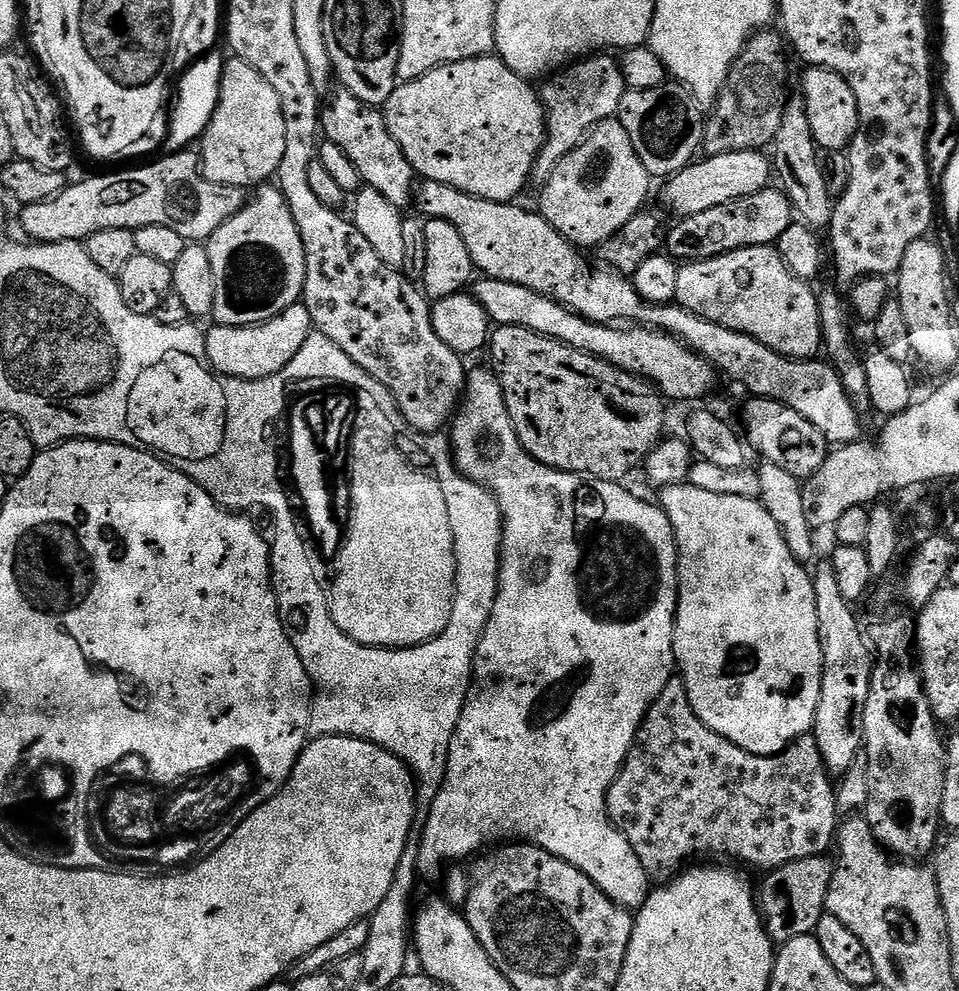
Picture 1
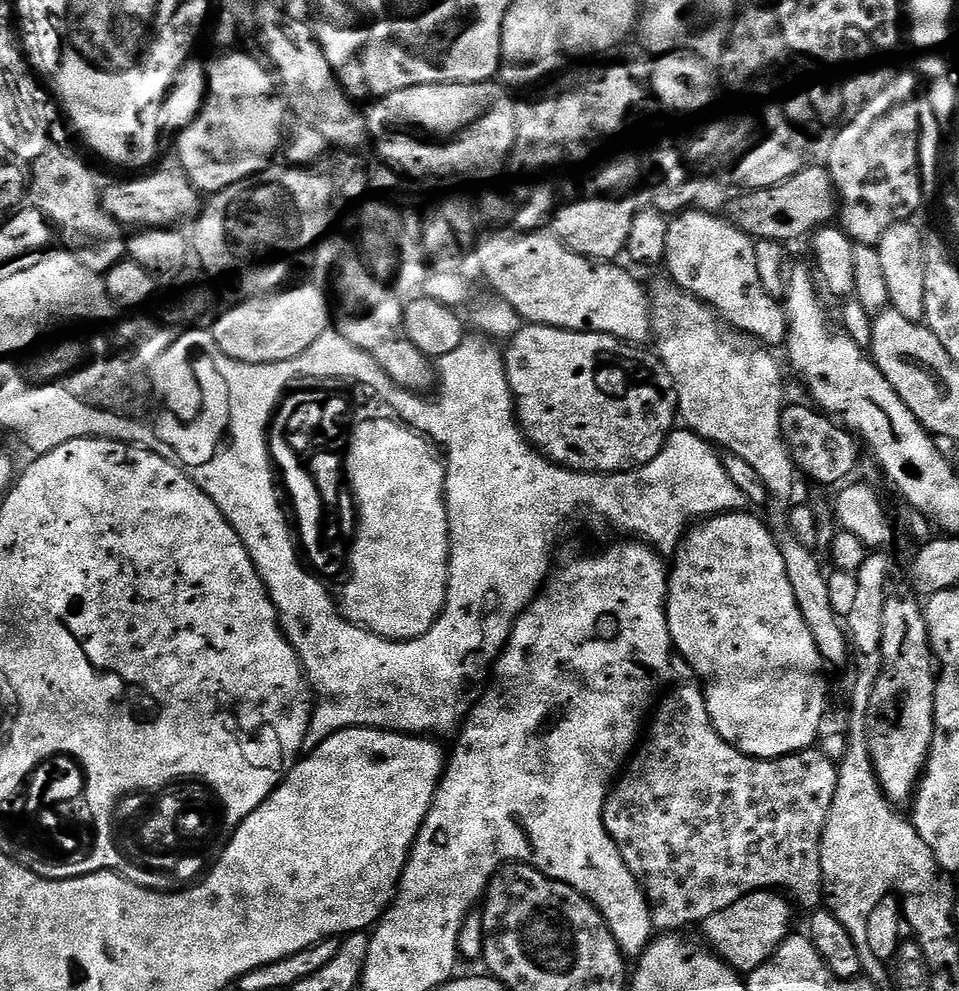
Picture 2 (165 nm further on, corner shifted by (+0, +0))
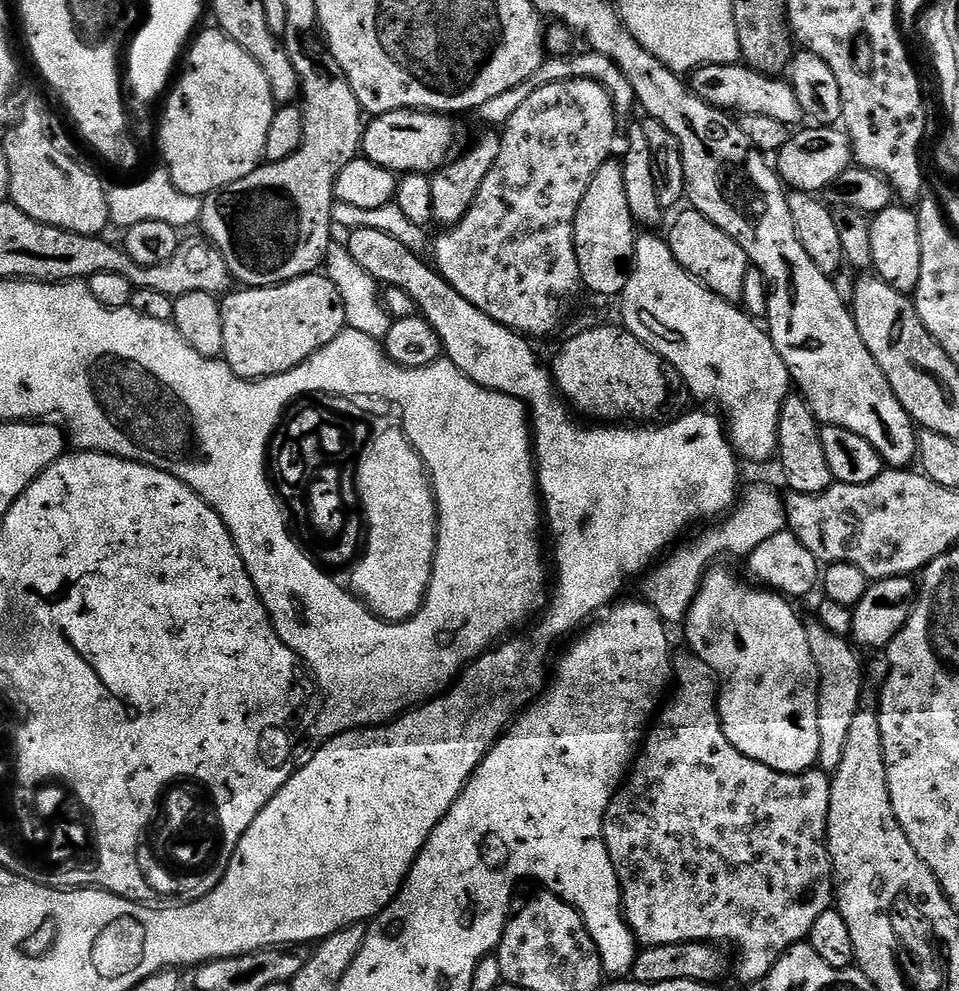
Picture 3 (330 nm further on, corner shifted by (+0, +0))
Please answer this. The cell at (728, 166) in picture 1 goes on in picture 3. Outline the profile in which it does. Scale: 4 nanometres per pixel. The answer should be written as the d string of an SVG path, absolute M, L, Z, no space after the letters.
M804 126L799 130L793 131L788 137L788 141L781 146L778 155L774 160L774 167L781 180L789 189L797 192L807 192L820 194L833 186L835 180L839 178L853 163L852 146L848 142L847 132L836 126Z

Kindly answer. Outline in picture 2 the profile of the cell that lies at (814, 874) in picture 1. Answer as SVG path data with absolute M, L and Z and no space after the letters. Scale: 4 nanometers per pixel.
M776 890L746 894L738 898L734 906L726 906L726 910L718 910L718 914L710 914L710 918L704 920L702 931L708 939L707 947L736 972L747 974L758 970L793 931L791 907L793 905Z

